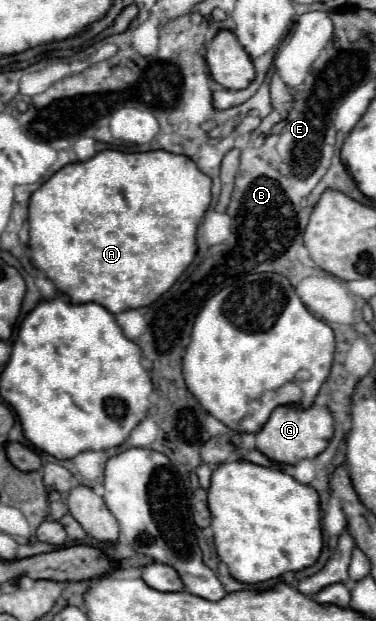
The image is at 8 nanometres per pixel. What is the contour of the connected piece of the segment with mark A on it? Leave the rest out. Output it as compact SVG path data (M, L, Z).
M102 150L94 158L86 162L76 162L68 164L62 170L58 170L50 180L46 180L30 198L30 250L32 250L32 262L36 268L44 270L44 274L56 284L58 292L64 292L70 296L74 304L86 304L86 302L96 302L104 308L108 308L112 314L120 314L124 310L140 308L140 306L150 306L154 300L158 300L170 286L180 278L180 274L190 266L196 254L196 230L198 224L204 216L204 212L210 206L212 194L210 194L212 180L198 170L198 166L180 154L172 154L166 150L156 150L156 152L120 152L120 150Z

